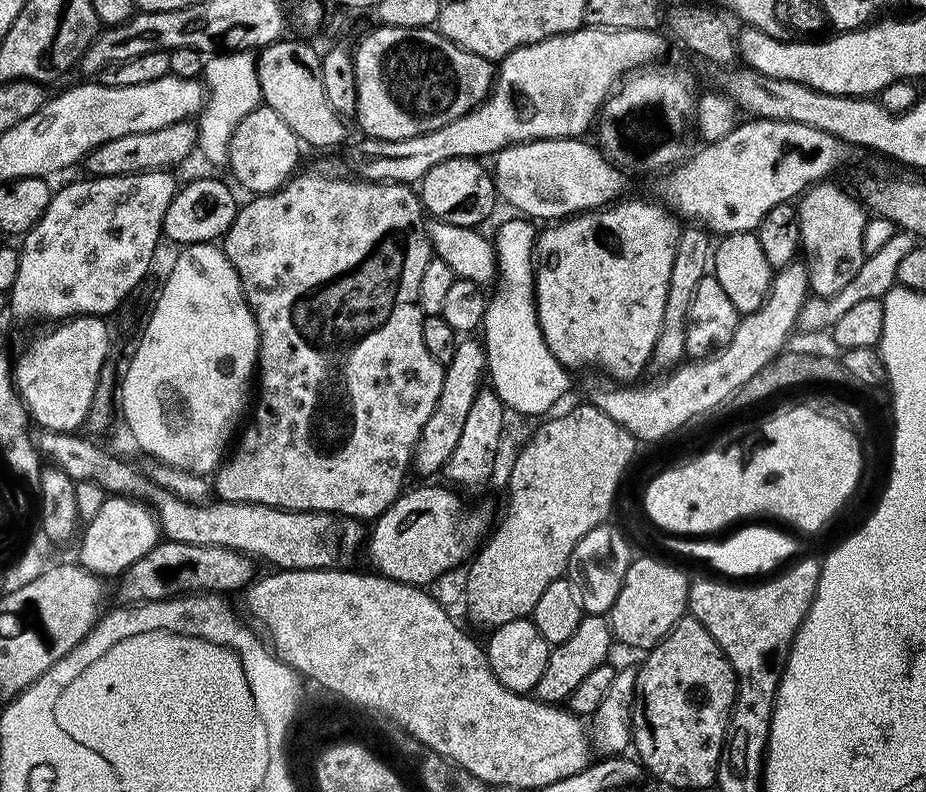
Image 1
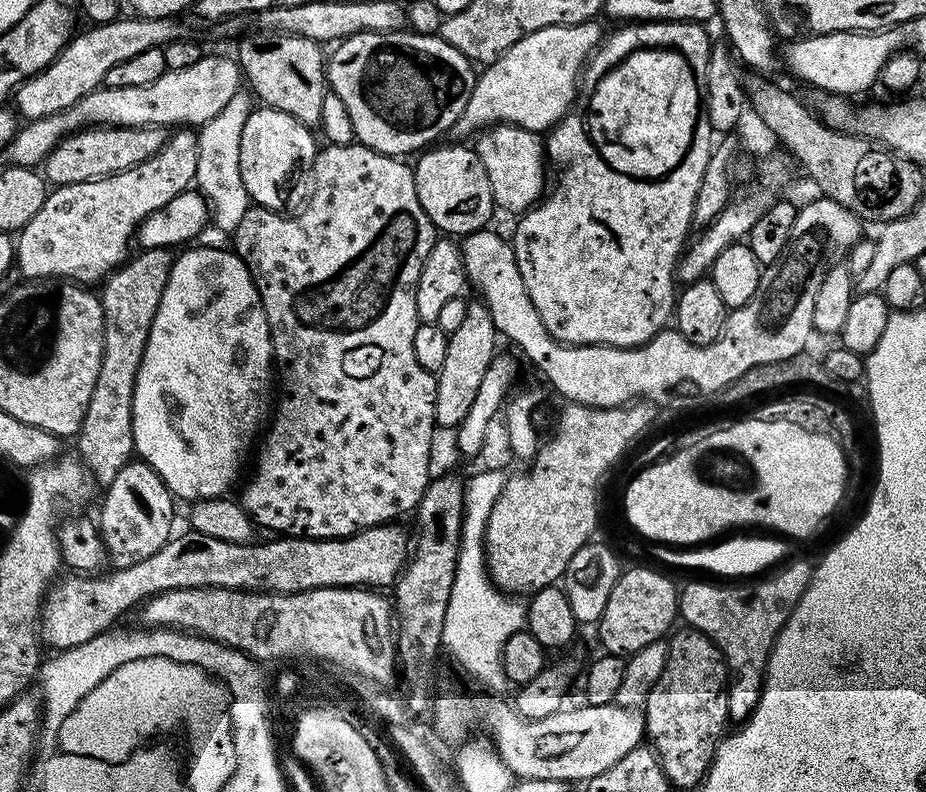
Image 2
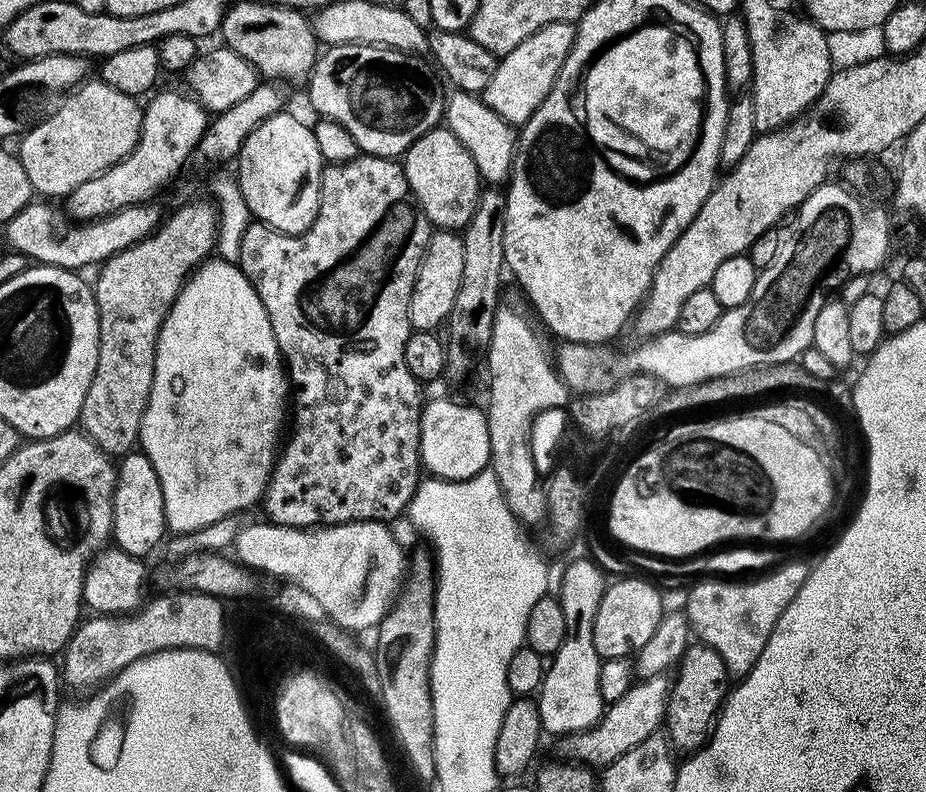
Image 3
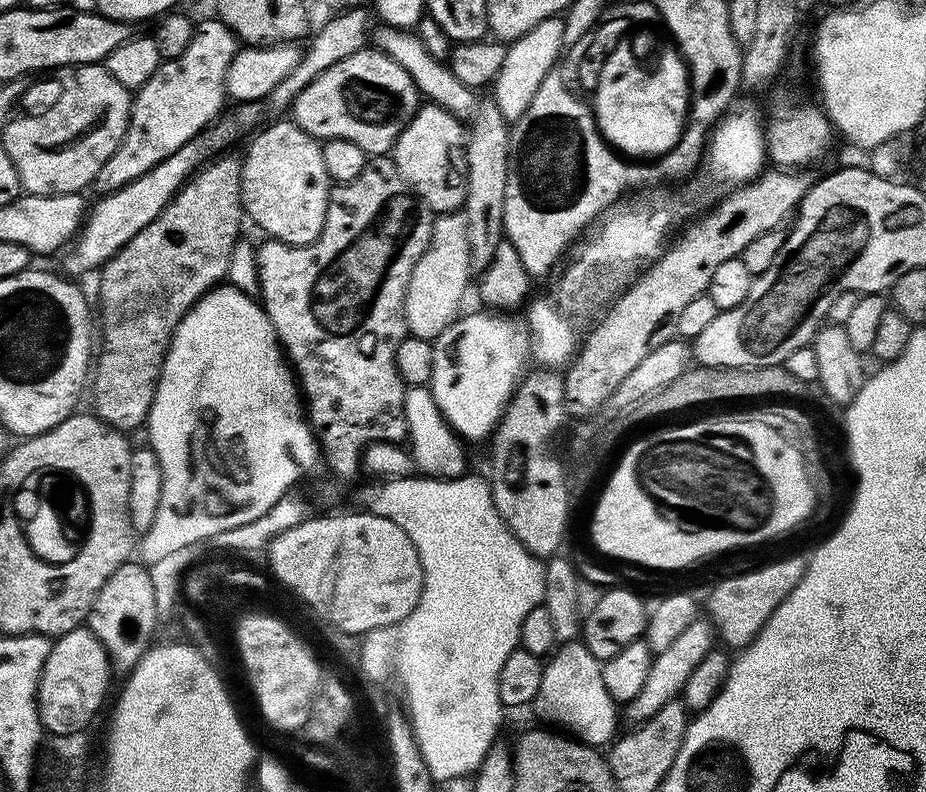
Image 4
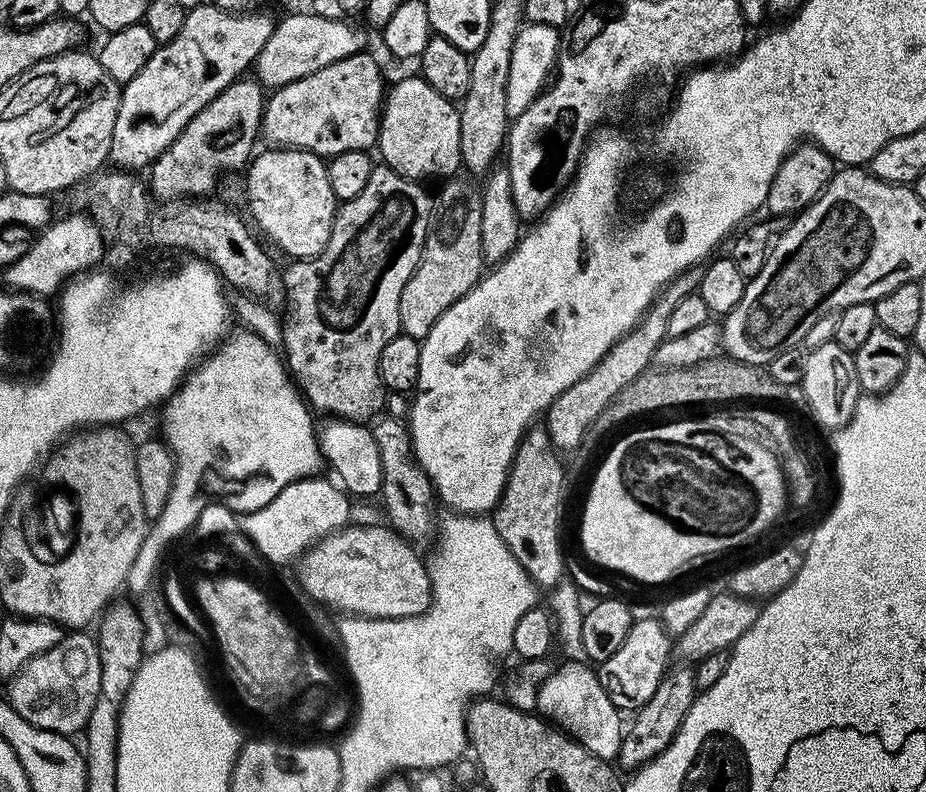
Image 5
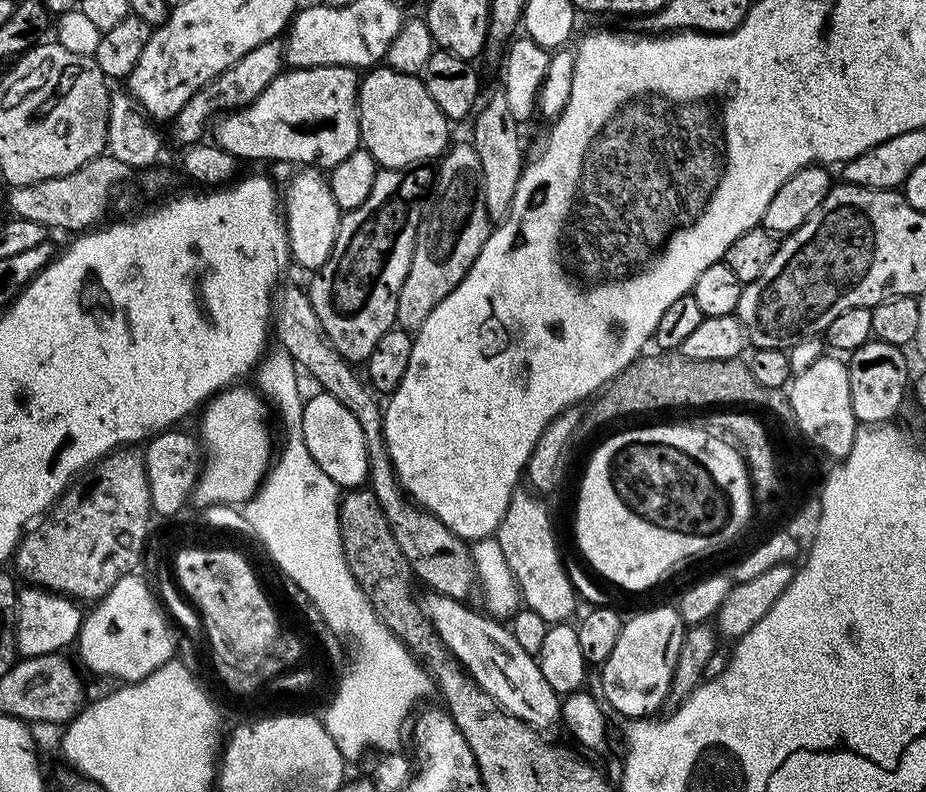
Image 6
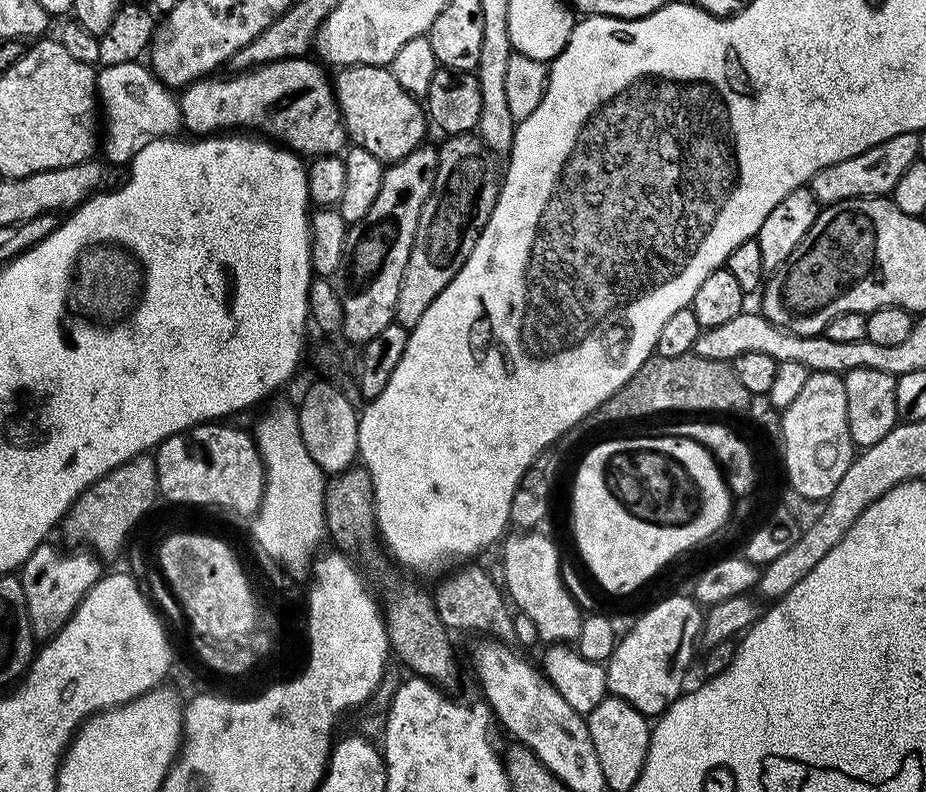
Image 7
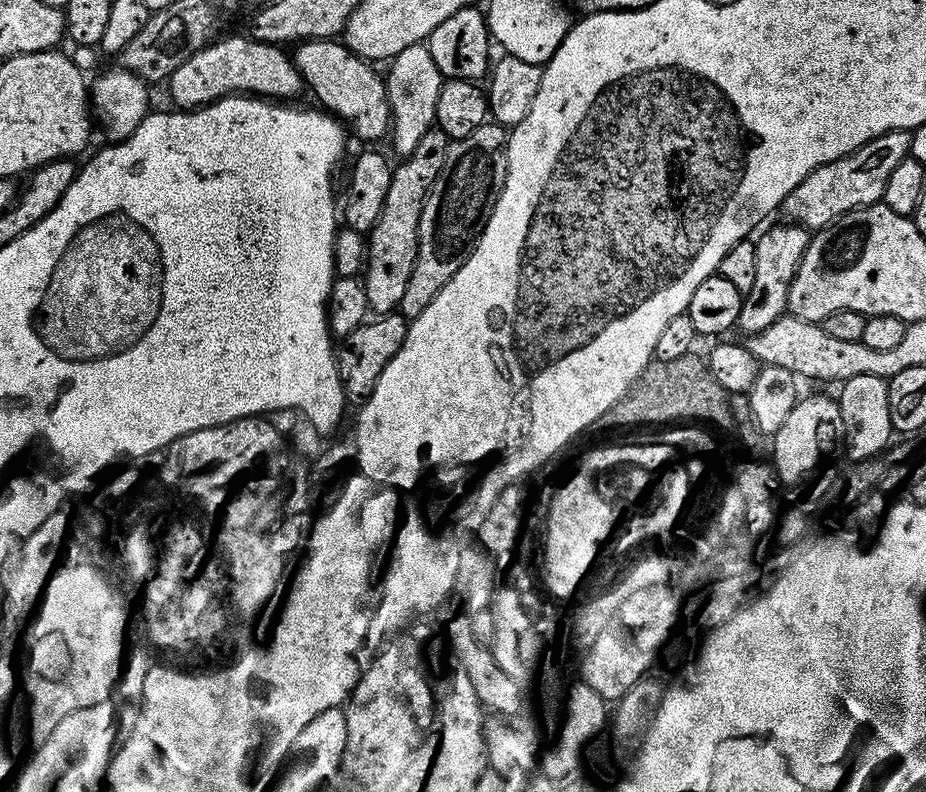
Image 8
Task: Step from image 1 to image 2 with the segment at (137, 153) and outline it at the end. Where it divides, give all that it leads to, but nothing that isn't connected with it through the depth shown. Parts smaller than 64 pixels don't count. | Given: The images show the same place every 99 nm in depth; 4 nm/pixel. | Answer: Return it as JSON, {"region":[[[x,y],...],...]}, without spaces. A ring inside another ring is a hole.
{"region":[[[89,126],[59,140],[54,150],[44,159],[43,175],[49,185],[59,186],[74,182],[90,182],[130,170],[146,158],[150,158],[164,145],[166,132],[163,127],[113,128],[111,126]]]}

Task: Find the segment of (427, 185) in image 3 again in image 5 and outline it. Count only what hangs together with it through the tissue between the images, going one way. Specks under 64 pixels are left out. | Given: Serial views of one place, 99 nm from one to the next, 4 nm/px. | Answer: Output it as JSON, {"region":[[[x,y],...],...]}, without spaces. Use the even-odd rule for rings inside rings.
{"region":[[[419,74],[387,89],[380,113],[378,149],[385,165],[408,180],[424,182],[427,176],[452,178],[461,171],[460,109]]]}

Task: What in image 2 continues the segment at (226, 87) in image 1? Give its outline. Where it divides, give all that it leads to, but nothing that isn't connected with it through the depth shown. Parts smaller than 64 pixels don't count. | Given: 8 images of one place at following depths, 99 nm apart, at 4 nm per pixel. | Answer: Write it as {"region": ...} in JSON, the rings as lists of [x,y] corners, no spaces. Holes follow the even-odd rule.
{"region":[[[237,92],[226,102],[226,106],[214,118],[201,125],[197,133],[198,165],[195,171],[195,185],[200,194],[209,203],[209,213],[213,225],[231,234],[242,222],[246,210],[252,206],[246,186],[242,183],[239,149],[242,128],[252,109],[251,97],[244,92]]]}

